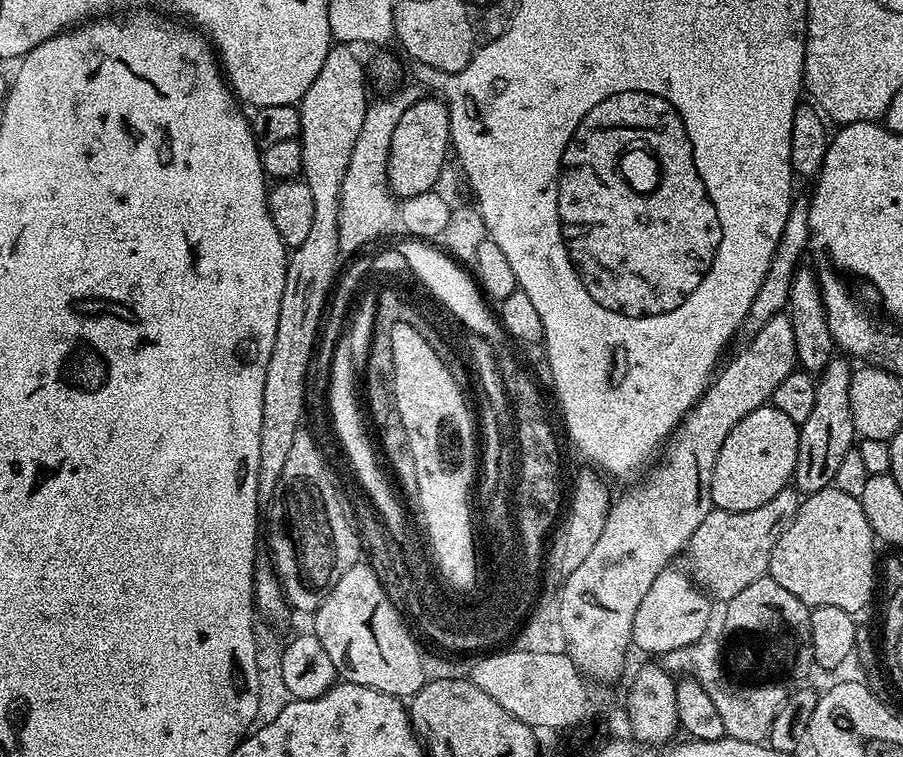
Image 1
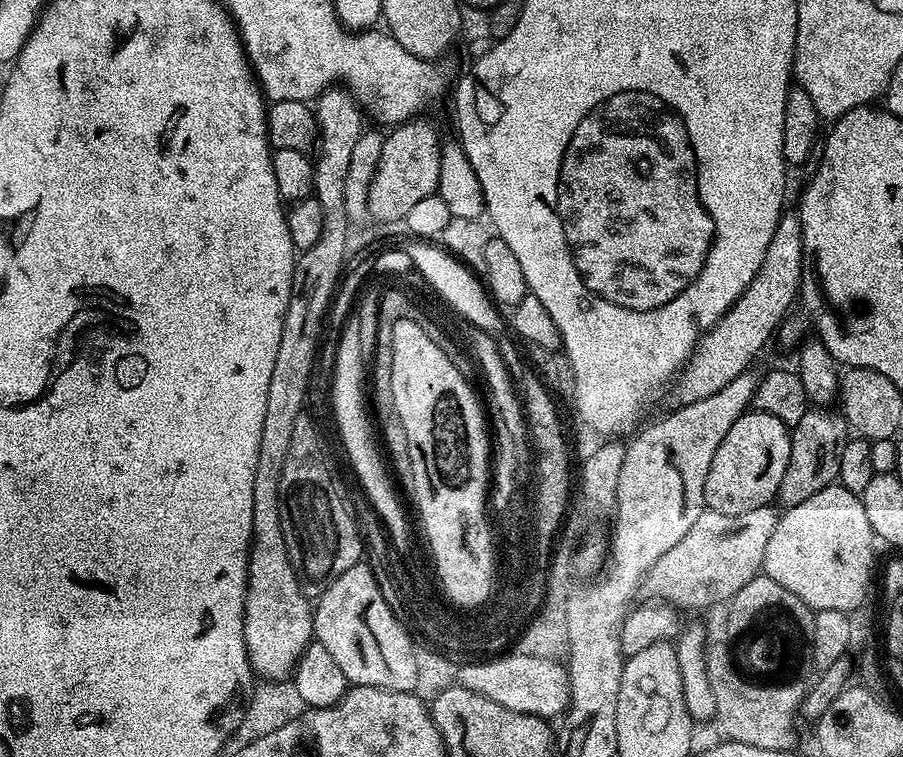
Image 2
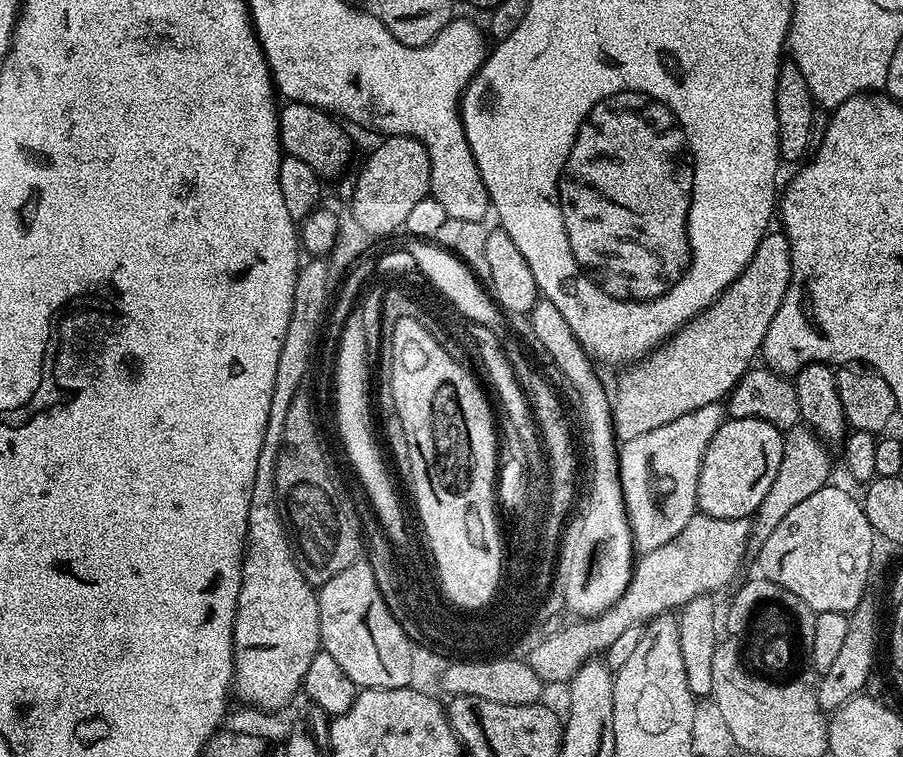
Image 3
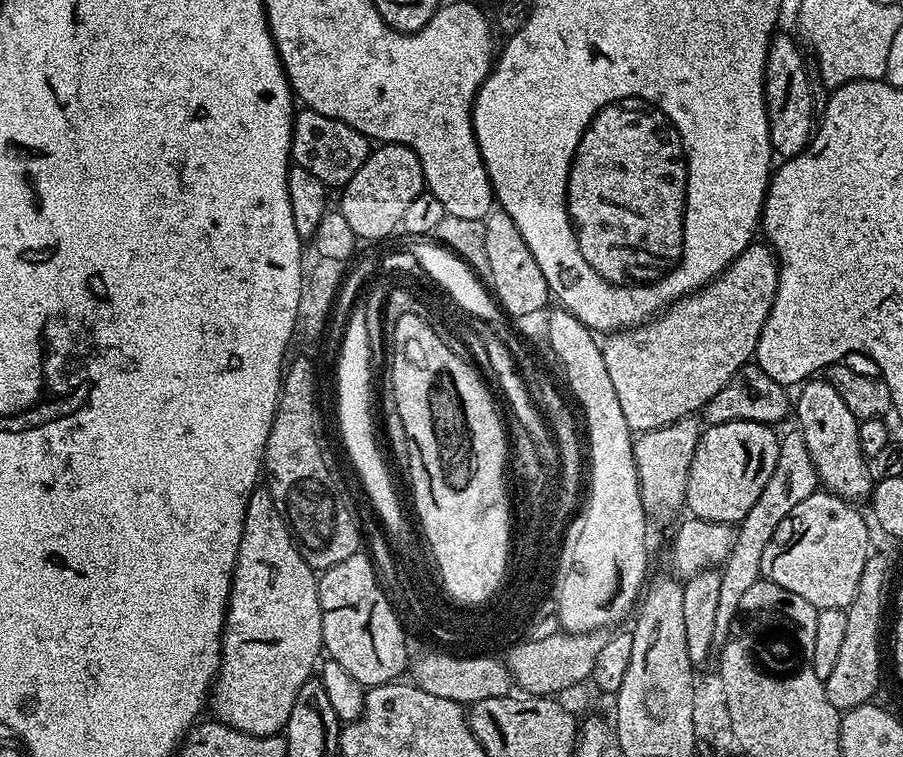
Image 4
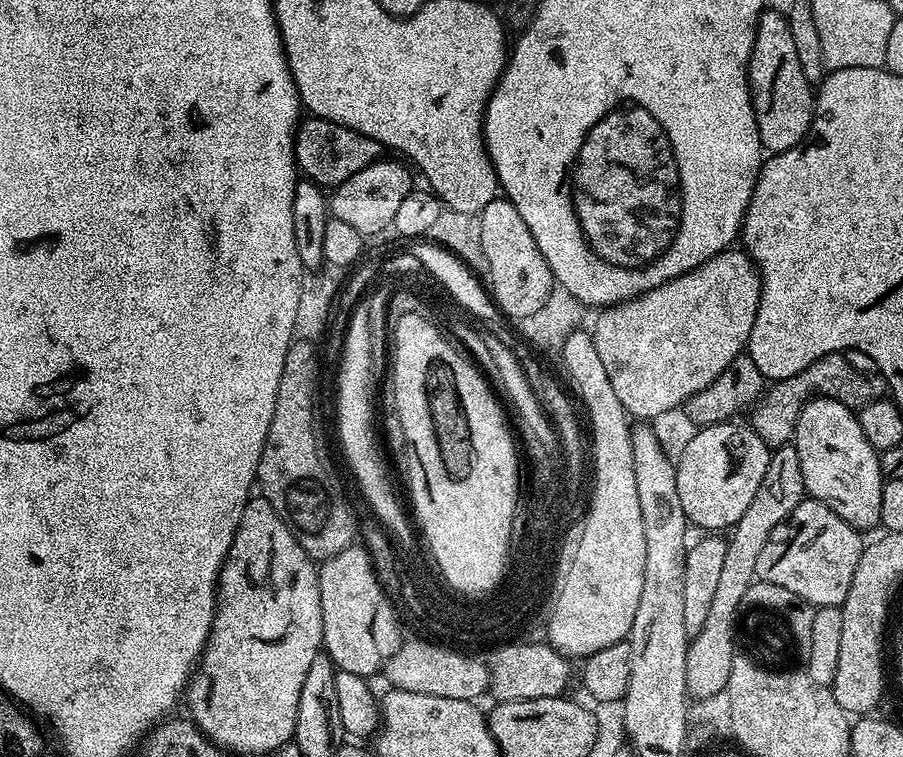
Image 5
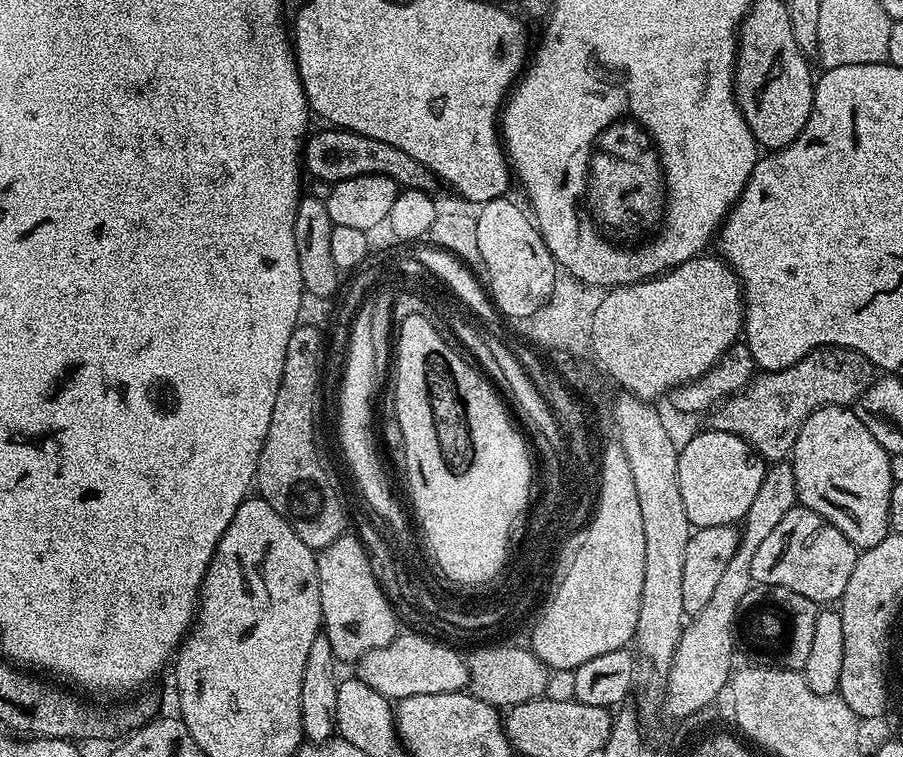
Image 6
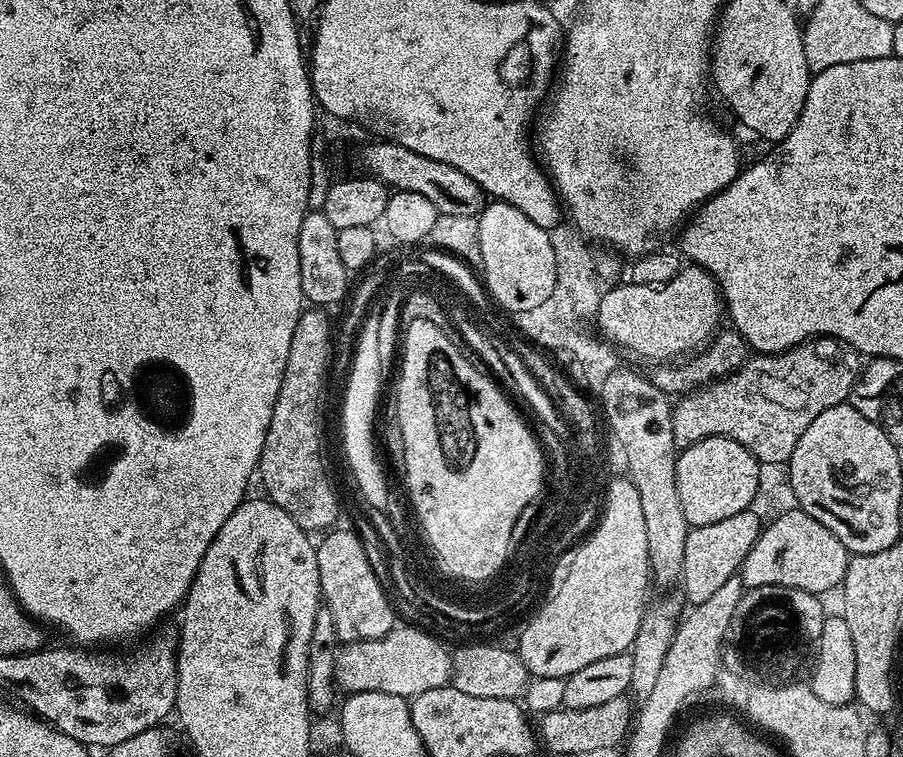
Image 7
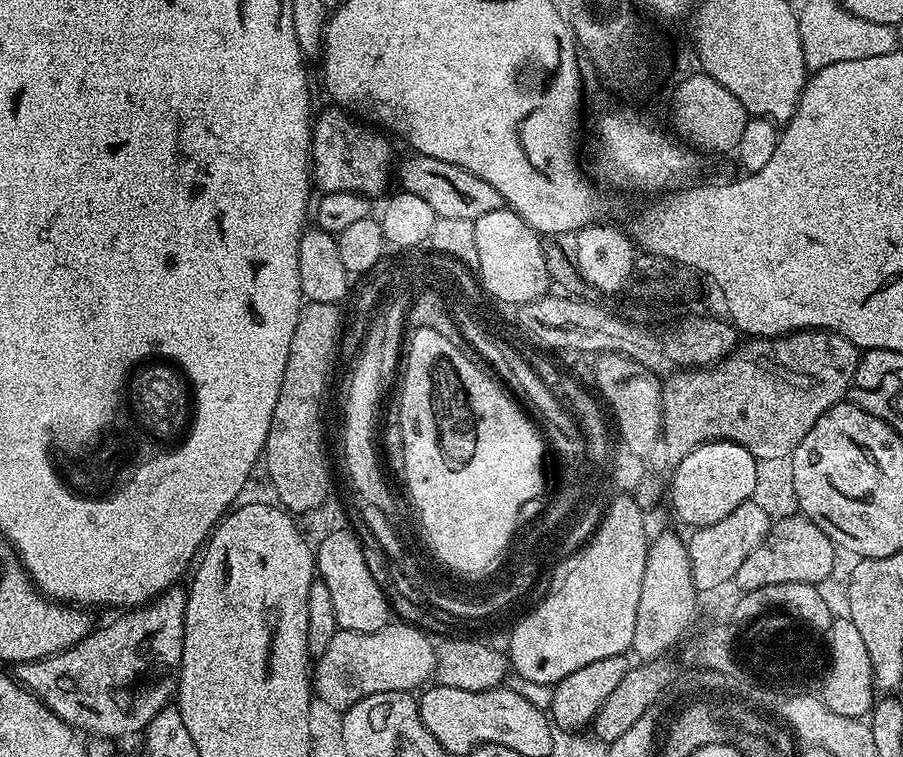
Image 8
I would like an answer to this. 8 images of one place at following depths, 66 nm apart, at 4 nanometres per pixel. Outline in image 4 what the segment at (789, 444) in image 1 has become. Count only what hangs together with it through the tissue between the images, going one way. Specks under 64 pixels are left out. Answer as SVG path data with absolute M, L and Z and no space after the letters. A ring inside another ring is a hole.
M749 420L710 424L701 431L684 495L687 511L695 519L736 526L750 514L750 506L758 502L758 494L774 474L774 462L778 462L780 441L772 432L769 425Z

